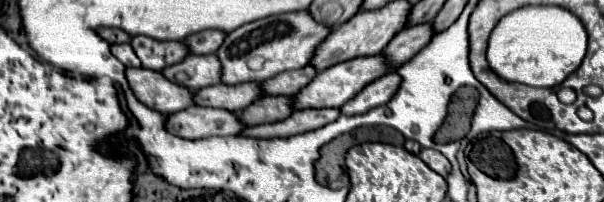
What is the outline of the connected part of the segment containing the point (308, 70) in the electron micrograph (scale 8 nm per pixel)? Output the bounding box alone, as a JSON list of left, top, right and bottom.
[262,65,318,95]

